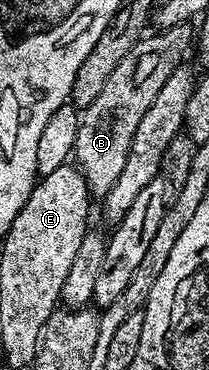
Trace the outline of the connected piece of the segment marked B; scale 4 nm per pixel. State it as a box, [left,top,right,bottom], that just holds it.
[73,23,193,197]

